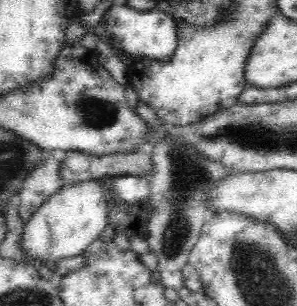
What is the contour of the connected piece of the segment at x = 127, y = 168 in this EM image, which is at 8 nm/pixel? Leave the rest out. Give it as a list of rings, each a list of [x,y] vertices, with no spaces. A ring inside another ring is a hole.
[[[143,145],[132,153],[93,156],[85,152],[66,152],[59,170],[65,185],[116,176],[150,177],[152,169],[150,146]]]

